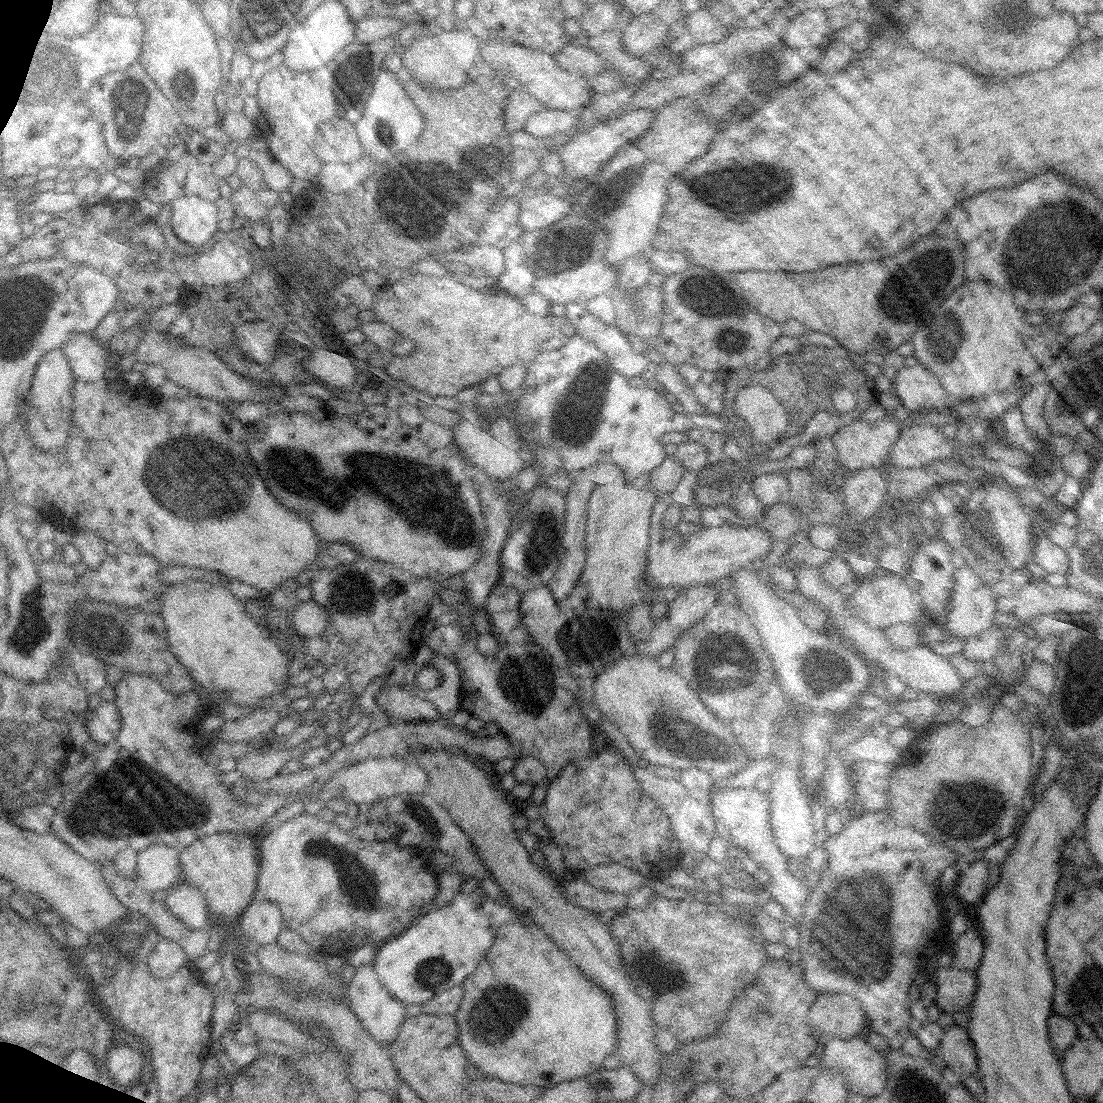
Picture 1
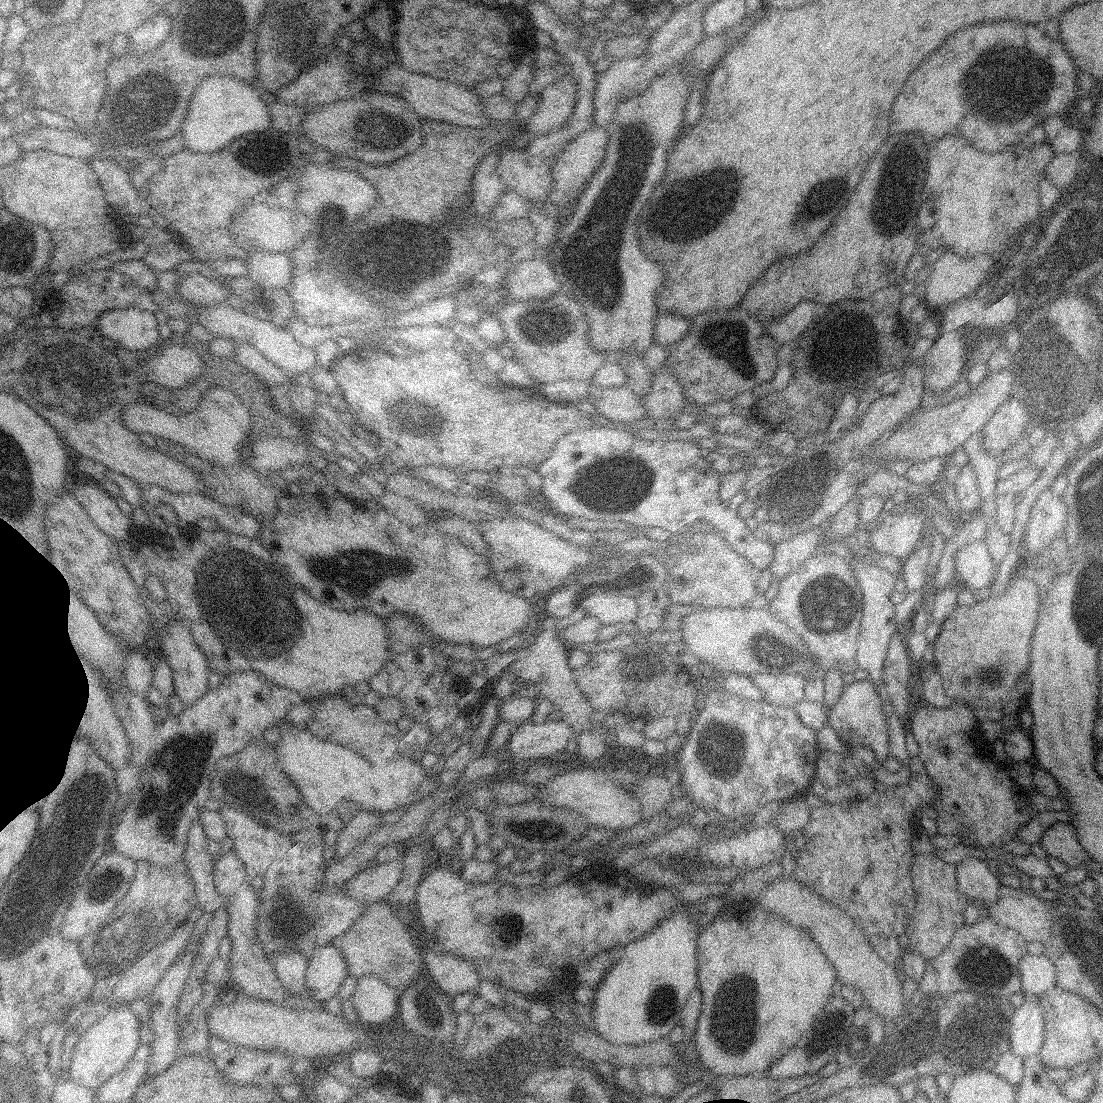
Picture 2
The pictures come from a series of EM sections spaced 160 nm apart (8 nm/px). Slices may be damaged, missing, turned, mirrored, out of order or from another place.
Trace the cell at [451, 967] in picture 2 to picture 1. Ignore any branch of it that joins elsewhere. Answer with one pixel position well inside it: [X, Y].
[261, 921]

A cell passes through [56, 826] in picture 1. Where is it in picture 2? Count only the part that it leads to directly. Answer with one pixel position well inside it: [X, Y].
[289, 916]

